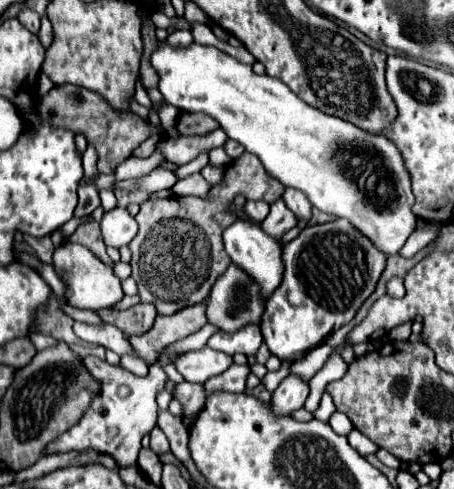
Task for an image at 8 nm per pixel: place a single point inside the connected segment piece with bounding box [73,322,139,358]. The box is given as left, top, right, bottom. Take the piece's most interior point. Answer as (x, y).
(108, 336)

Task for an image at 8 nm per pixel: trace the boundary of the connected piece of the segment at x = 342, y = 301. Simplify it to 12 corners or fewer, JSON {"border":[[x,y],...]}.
{"border":[[349,220],[303,228],[261,332],[295,362],[353,320],[387,254]]}

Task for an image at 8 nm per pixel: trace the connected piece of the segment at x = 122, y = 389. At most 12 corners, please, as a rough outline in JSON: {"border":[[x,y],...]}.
{"border":[[97,356],[81,362],[99,392],[45,448],[103,452],[137,466],[163,390],[159,358],[145,378]]}

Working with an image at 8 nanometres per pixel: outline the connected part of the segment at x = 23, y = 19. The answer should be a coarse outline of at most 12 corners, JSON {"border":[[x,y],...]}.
{"border":[[25,8],[17,18],[35,35],[40,28],[40,16]]}

